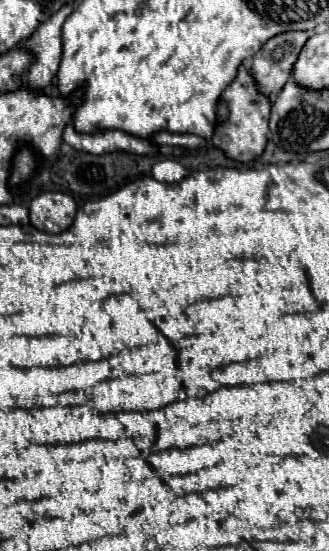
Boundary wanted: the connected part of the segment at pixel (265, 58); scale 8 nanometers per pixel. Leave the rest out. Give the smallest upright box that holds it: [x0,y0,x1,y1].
[250,31,308,95]

